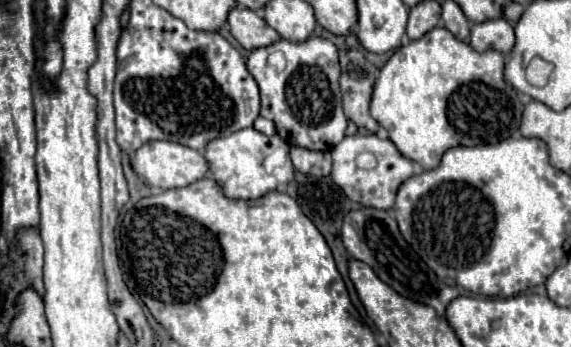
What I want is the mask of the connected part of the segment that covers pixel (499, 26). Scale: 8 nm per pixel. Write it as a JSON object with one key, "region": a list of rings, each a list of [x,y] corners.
{"region":[[[504,17],[472,25],[470,45],[476,51],[496,49],[504,55],[510,55],[512,47],[514,47],[514,41],[516,41],[514,39],[514,27]]]}

